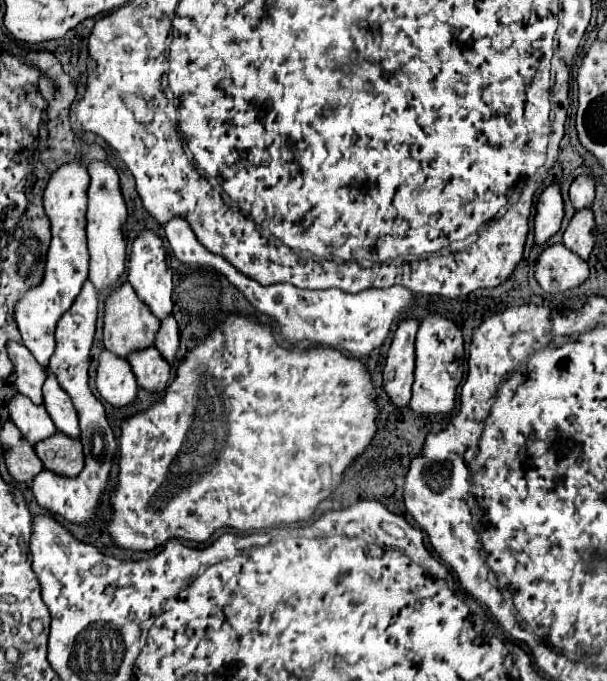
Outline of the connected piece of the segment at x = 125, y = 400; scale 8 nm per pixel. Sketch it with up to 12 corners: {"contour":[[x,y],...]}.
{"contour":[[105,349],[97,391],[113,407],[133,403],[137,381],[129,361]]}

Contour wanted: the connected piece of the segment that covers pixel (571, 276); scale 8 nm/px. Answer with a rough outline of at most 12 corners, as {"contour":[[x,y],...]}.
{"contour":[[563,243],[547,245],[535,279],[547,293],[581,285],[589,267]]}

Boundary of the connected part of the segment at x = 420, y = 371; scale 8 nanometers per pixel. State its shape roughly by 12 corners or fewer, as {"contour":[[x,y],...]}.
{"contour":[[429,313],[417,331],[411,409],[449,413],[463,335]]}

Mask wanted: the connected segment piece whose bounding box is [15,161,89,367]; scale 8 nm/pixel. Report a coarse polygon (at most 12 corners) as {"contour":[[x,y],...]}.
{"contour":[[85,163],[51,173],[53,239],[43,281],[19,297],[15,321],[39,365],[89,265]]}

